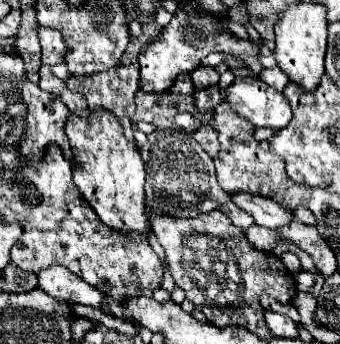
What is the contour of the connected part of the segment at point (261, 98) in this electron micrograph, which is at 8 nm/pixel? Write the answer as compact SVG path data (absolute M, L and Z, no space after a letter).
M260 77L256 79L236 79L226 89L226 101L254 127L282 129L290 123L292 111L288 99L266 85Z

